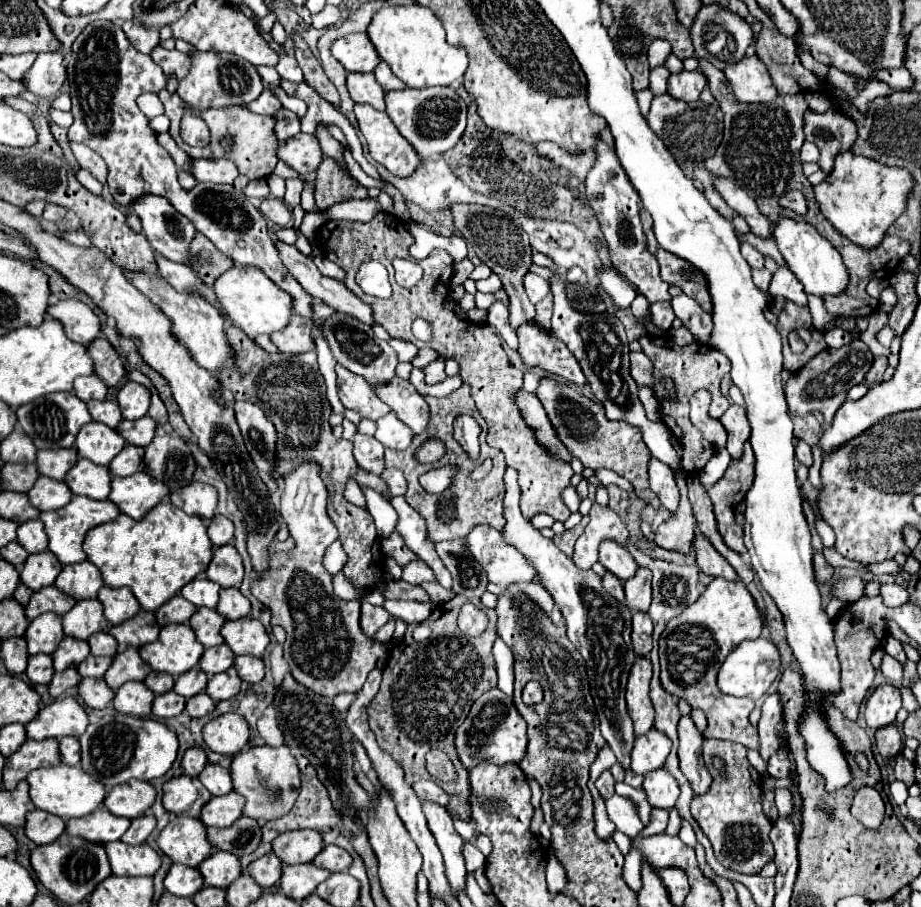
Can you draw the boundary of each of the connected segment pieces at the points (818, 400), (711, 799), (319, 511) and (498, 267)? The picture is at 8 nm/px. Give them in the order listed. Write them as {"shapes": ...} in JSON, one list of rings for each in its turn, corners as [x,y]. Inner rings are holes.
{"shapes":[[[[851,341],[839,349],[825,349],[817,353],[805,367],[793,373],[785,383],[785,397],[787,397],[791,417],[805,417],[819,411],[825,417],[825,423],[831,423],[833,415],[847,399],[849,389],[863,381],[865,363],[869,363],[869,357],[865,355],[863,343],[853,345]]],[[[705,739],[703,741],[703,759],[705,759],[705,767],[713,769],[709,771],[713,775],[713,785],[705,795],[699,795],[693,799],[691,803],[691,813],[697,819],[697,823],[701,825],[703,833],[709,837],[715,857],[729,869],[737,871],[737,873],[759,873],[763,869],[763,865],[767,861],[773,861],[773,845],[769,841],[769,831],[771,831],[771,821],[763,815],[761,809],[761,775],[751,767],[751,763],[747,761],[747,749],[741,743],[731,743],[731,741],[721,741],[721,739]],[[719,755],[725,763],[727,763],[727,779],[723,779],[723,775],[719,775],[719,771],[715,771],[711,767],[711,757]]],[[[301,463],[299,467],[295,467],[293,471],[289,471],[289,473],[285,475],[285,489],[283,489],[283,495],[281,495],[281,517],[283,517],[283,521],[287,523],[289,535],[295,539],[295,545],[297,545],[297,547],[295,547],[293,551],[289,551],[289,553],[269,551],[269,565],[267,565],[267,569],[265,569],[263,573],[257,573],[257,575],[255,575],[255,579],[253,579],[253,583],[251,583],[251,593],[271,611],[271,625],[281,625],[281,627],[287,631],[287,641],[283,643],[283,657],[285,657],[285,661],[289,663],[289,669],[291,669],[291,675],[295,677],[295,681],[301,683],[303,687],[307,687],[309,691],[315,691],[317,695],[323,695],[323,697],[333,699],[333,697],[337,697],[339,693],[349,693],[349,691],[351,691],[351,693],[359,693],[361,687],[363,687],[363,683],[365,683],[365,679],[367,679],[367,675],[377,667],[379,659],[385,659],[385,657],[387,657],[389,645],[379,643],[379,641],[375,641],[373,637],[363,635],[363,629],[359,627],[359,601],[345,601],[345,599],[339,599],[339,597],[333,593],[333,583],[331,583],[331,581],[333,581],[333,575],[323,567],[323,553],[325,553],[325,549],[337,539],[337,529],[335,529],[335,525],[331,523],[331,519],[329,519],[329,515],[327,515],[327,509],[325,509],[327,497],[329,497],[329,493],[327,493],[327,487],[325,487],[323,479],[321,479],[319,465],[315,465],[315,463]]],[[[455,205],[455,207],[451,207],[451,213],[453,213],[453,217],[455,217],[455,227],[461,231],[461,235],[475,247],[475,253],[477,253],[477,257],[495,273],[495,275],[499,275],[499,279],[501,279],[501,283],[503,283],[503,287],[505,287],[505,291],[507,291],[507,295],[509,295],[509,319],[511,319],[511,327],[515,329],[515,327],[519,327],[519,323],[531,323],[531,321],[535,321],[535,307],[533,307],[533,303],[529,301],[529,297],[527,297],[527,293],[525,293],[525,289],[523,289],[523,277],[527,275],[527,271],[529,271],[529,267],[531,265],[536,264],[543,267],[549,267],[551,265],[551,259],[544,254],[534,253],[532,255],[531,261],[531,247],[529,247],[529,237],[527,237],[527,233],[521,229],[521,225],[517,223],[517,219],[513,219],[513,217],[509,217],[507,213],[503,213],[503,211],[495,211],[495,209],[491,209],[491,207],[483,207],[483,205]]]]}

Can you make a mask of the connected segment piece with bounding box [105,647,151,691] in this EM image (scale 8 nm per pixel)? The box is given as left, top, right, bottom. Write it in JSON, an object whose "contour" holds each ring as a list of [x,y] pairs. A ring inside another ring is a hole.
{"contour":[[[129,647],[125,653],[115,655],[115,663],[107,669],[105,681],[117,691],[127,681],[143,681],[151,673],[151,667],[141,659],[137,647]]]}

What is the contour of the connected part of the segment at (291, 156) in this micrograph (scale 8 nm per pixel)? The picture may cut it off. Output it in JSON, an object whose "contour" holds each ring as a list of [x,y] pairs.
{"contour":[[[299,133],[291,137],[289,141],[281,141],[277,147],[277,157],[283,159],[287,165],[291,165],[303,179],[313,177],[321,159],[323,151],[319,145],[319,139],[315,135]]]}

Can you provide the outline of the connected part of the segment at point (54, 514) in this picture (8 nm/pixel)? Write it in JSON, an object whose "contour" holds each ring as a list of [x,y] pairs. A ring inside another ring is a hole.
{"contour":[[[73,497],[73,499],[71,499],[65,507],[61,507],[61,509],[43,511],[43,513],[41,513],[41,521],[45,523],[45,531],[47,531],[47,537],[49,537],[49,551],[53,551],[63,565],[71,565],[71,563],[85,561],[85,559],[87,559],[87,555],[85,555],[85,551],[83,551],[85,533],[87,533],[91,527],[97,527],[97,525],[101,525],[101,523],[107,523],[107,521],[117,519],[119,513],[121,513],[119,507],[115,507],[115,503],[111,503],[109,499],[105,499],[105,501],[95,501],[95,499],[89,499],[89,497]]]}

